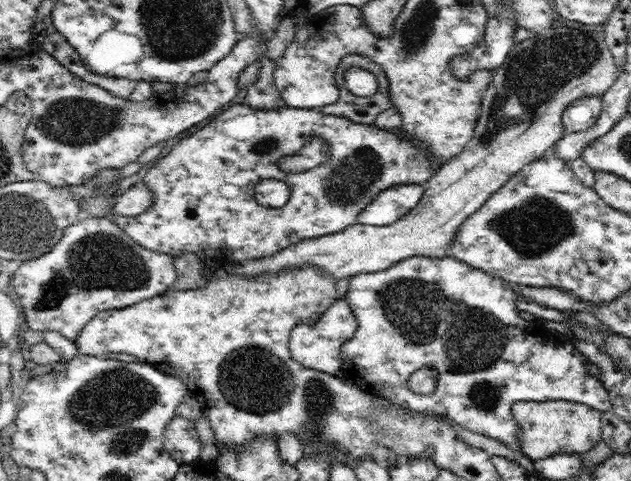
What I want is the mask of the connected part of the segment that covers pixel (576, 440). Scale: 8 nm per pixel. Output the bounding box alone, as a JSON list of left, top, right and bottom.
[512,401,602,462]

